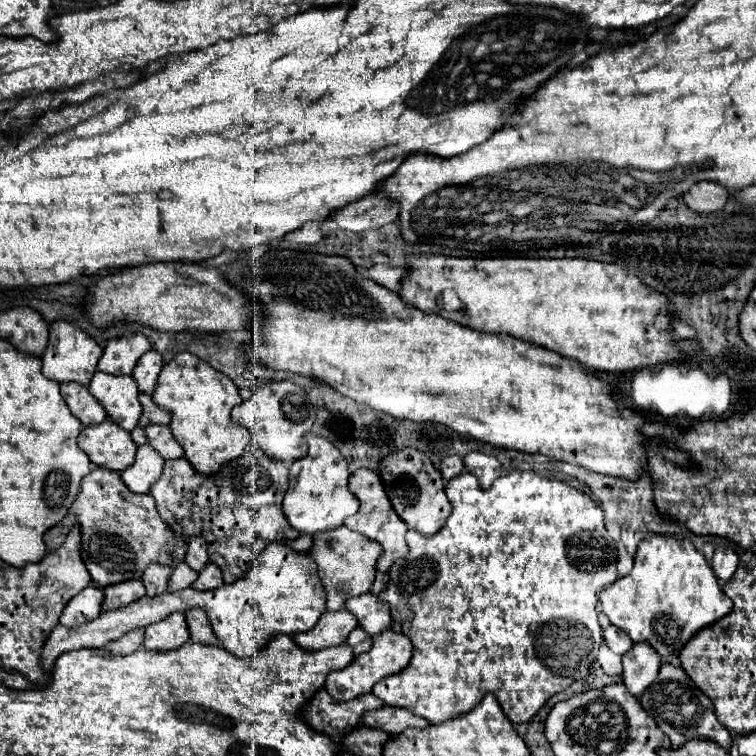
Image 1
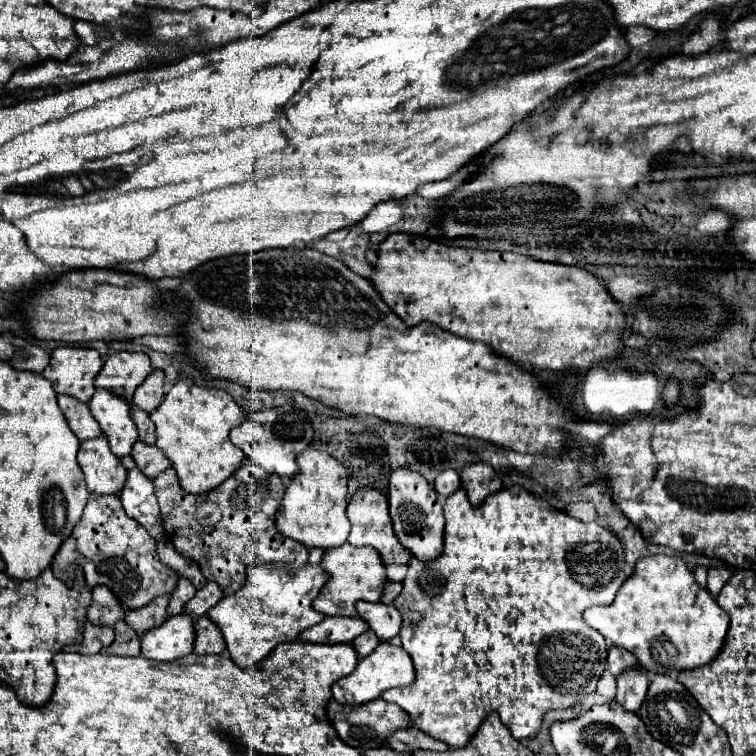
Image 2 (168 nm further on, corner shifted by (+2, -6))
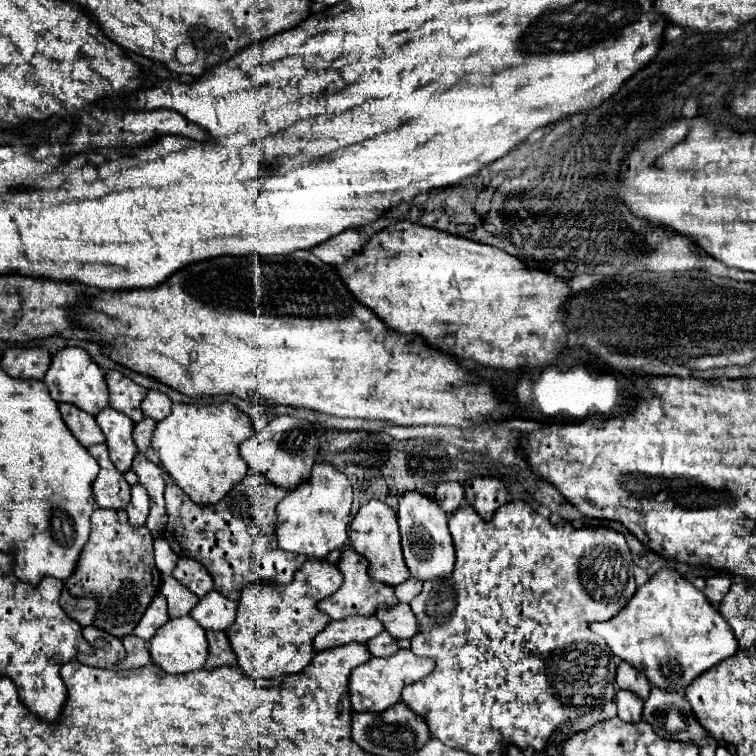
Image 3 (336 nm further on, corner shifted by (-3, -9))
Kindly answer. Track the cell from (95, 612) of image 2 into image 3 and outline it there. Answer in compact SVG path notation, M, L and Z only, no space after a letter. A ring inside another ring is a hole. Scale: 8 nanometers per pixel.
M66 590L60 596L60 606L80 624L80 626L90 626L94 622L94 616L98 612L98 598L86 596L86 598L74 598Z

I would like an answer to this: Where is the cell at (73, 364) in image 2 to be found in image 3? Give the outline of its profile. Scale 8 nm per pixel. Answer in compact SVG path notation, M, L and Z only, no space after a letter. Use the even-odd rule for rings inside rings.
M62 348L50 364L50 370L44 376L44 382L50 390L50 396L56 402L68 402L82 408L88 414L98 414L108 406L108 388L104 382L104 370L92 360L84 348Z

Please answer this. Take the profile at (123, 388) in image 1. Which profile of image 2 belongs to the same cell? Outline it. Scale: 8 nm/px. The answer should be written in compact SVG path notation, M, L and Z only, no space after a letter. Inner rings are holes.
M97 389L93 399L89 401L89 409L99 427L103 429L111 451L119 459L129 455L131 447L137 441L137 427L133 425L133 419L129 415L129 403L121 401L119 397L113 397L105 389Z

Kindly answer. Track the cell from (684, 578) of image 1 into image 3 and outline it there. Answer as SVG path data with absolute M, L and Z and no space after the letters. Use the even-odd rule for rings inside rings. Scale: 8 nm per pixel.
M676 568L658 570L638 588L622 612L608 622L592 622L590 630L602 636L618 658L642 670L650 684L676 692L682 692L702 672L734 656L738 648L724 616Z

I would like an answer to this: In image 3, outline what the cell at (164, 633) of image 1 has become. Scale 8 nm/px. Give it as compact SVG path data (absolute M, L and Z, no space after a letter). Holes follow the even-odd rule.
M190 616L168 620L148 642L152 662L168 674L184 674L204 666L208 656L206 634Z

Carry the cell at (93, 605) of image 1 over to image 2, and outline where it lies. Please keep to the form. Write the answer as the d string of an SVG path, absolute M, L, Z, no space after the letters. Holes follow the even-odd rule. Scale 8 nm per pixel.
M85 623L83 631L83 641L77 645L67 645L65 651L75 651L75 653L99 653L103 647L111 645L114 641L114 630L109 626L97 627L91 623ZM105 629L105 631L103 631Z

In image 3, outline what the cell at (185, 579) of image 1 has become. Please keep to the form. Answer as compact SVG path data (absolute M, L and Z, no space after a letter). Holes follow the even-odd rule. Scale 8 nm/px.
M164 576L160 592L168 600L168 614L170 614L170 618L186 616L198 604L198 596L194 596L188 588L178 584L178 580L174 580L174 576Z

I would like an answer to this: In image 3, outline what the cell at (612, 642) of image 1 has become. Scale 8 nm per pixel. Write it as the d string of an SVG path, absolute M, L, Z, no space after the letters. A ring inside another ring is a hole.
M626 662L618 664L616 684L624 690L634 692L642 700L646 700L646 696L650 694L650 682L646 680L646 676L642 676L642 672L638 672L638 668L630 668L630 664L626 664Z

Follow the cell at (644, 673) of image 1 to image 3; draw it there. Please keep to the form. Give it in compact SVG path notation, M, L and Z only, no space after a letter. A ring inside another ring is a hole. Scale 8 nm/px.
M616 690L616 704L618 704L618 716L626 722L638 722L642 718L642 706L644 700L634 698L632 692L622 692Z

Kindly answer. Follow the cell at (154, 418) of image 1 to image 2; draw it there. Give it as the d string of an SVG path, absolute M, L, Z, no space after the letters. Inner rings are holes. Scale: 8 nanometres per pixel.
M131 405L131 419L139 431L139 441L143 441L145 445L153 445L155 443L155 425L149 419L149 415L139 409L137 405Z

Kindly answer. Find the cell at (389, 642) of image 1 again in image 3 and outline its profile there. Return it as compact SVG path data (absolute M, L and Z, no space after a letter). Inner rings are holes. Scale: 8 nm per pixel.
M398 650L388 658L370 658L366 664L358 666L348 680L348 696L354 712L384 712L392 704L400 702L400 692L404 686L418 682L434 670L432 660L414 656L410 650Z

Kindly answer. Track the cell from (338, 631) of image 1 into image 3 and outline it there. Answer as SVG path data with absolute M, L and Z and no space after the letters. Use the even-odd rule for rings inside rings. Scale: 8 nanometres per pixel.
M354 616L346 620L336 620L336 622L330 622L322 632L318 632L318 636L314 638L314 650L320 652L320 650L350 644L350 642L366 644L370 638L378 636L382 630L384 628L376 620L376 616L370 616L370 618Z

